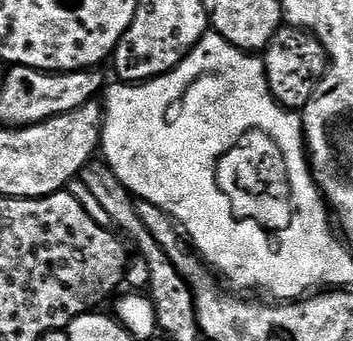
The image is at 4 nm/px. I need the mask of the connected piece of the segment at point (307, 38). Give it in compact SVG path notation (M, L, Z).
M280 26L262 55L263 67L275 101L287 110L302 112L327 72L329 59L321 40L299 26Z

